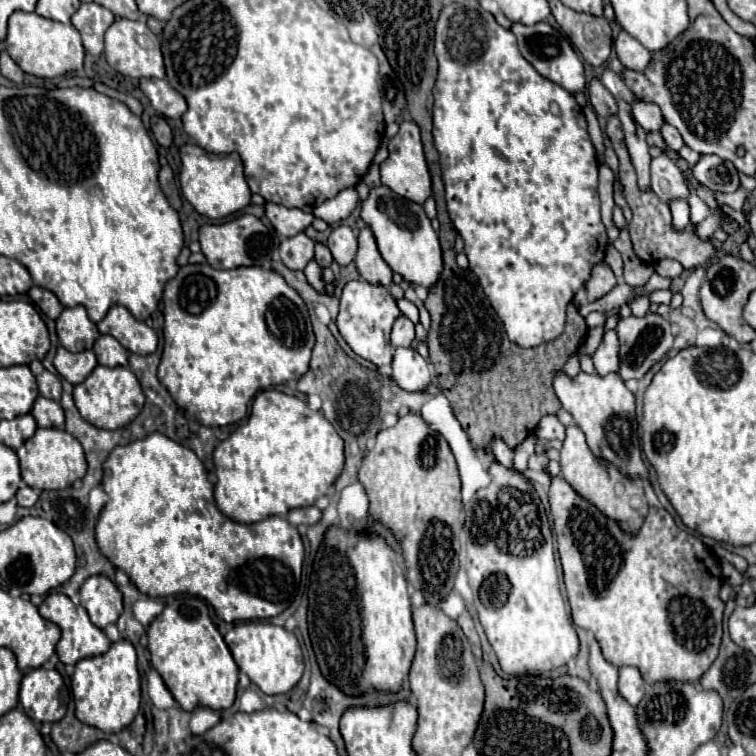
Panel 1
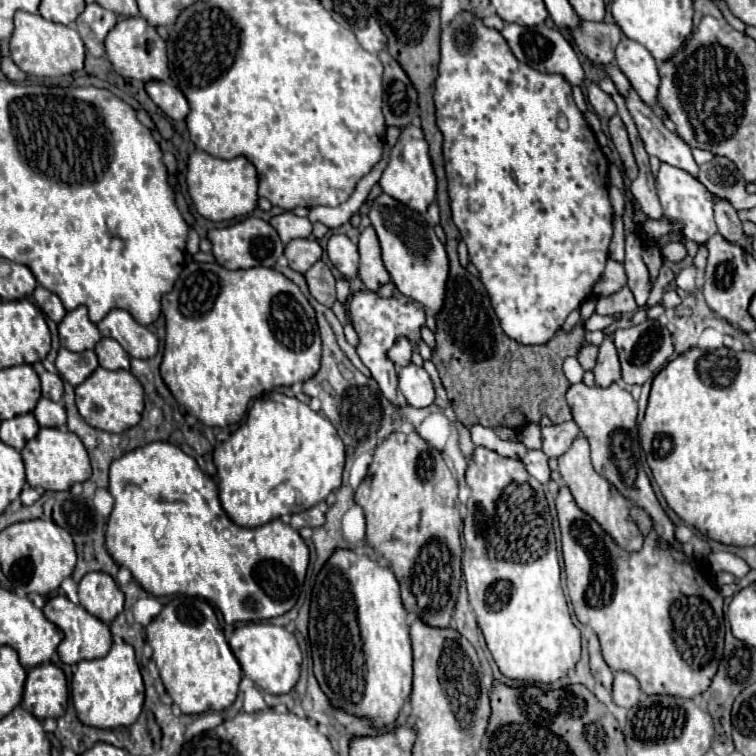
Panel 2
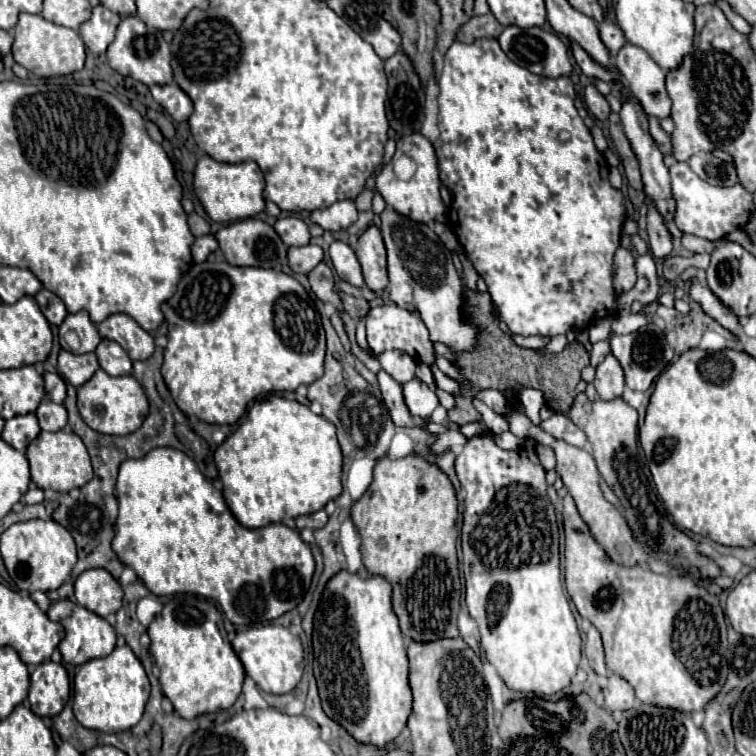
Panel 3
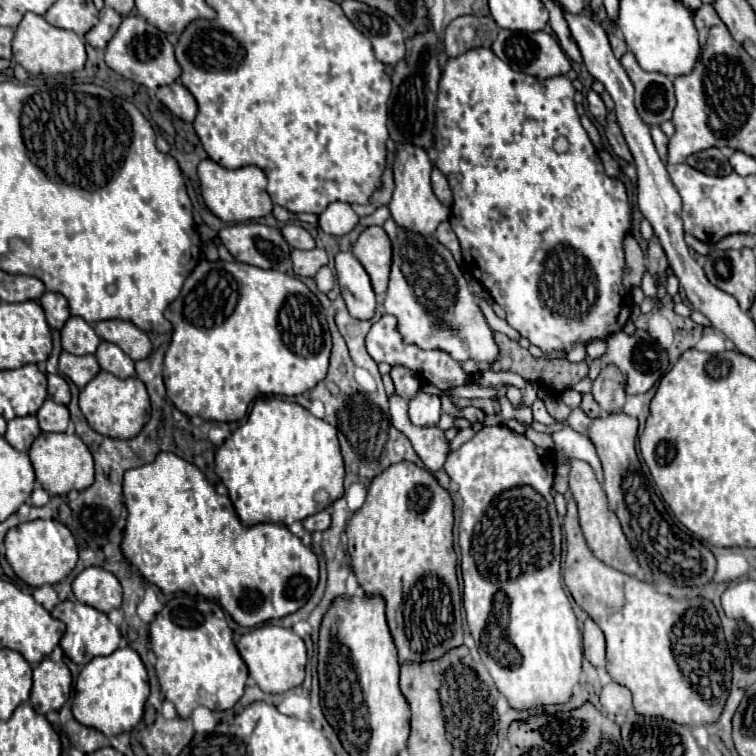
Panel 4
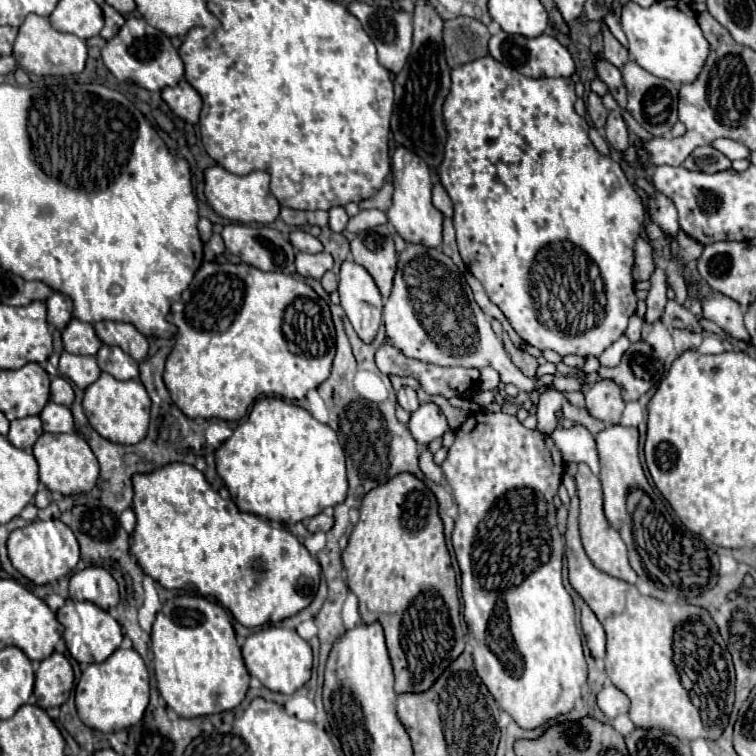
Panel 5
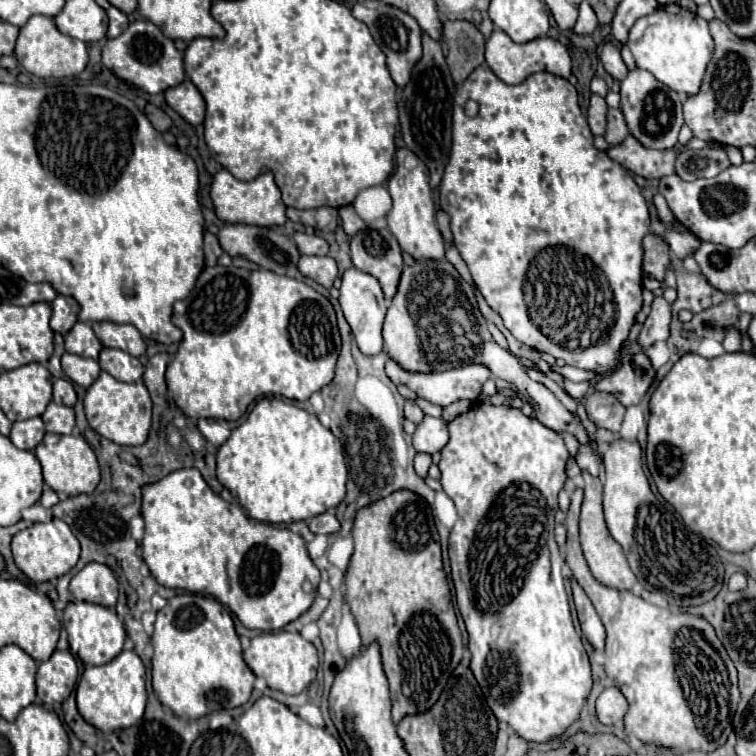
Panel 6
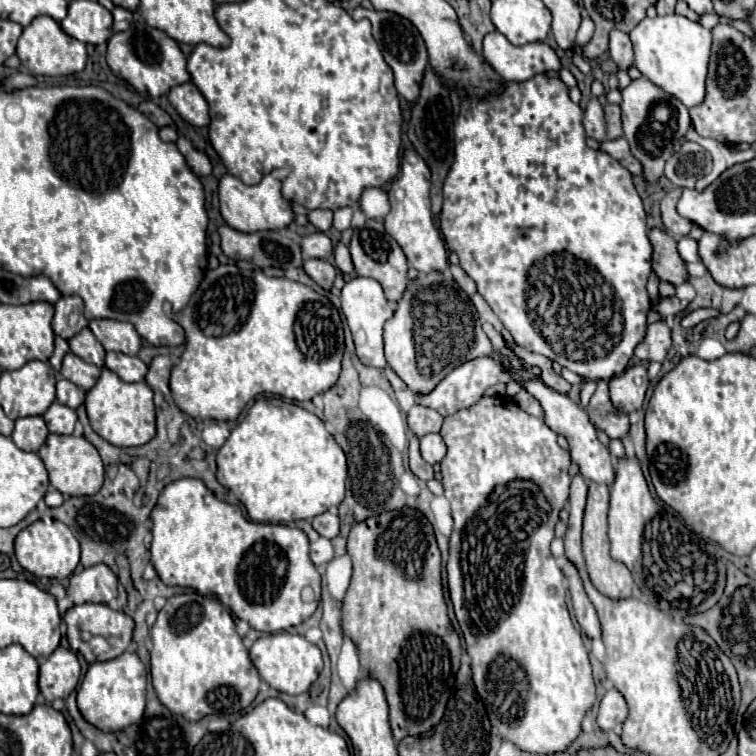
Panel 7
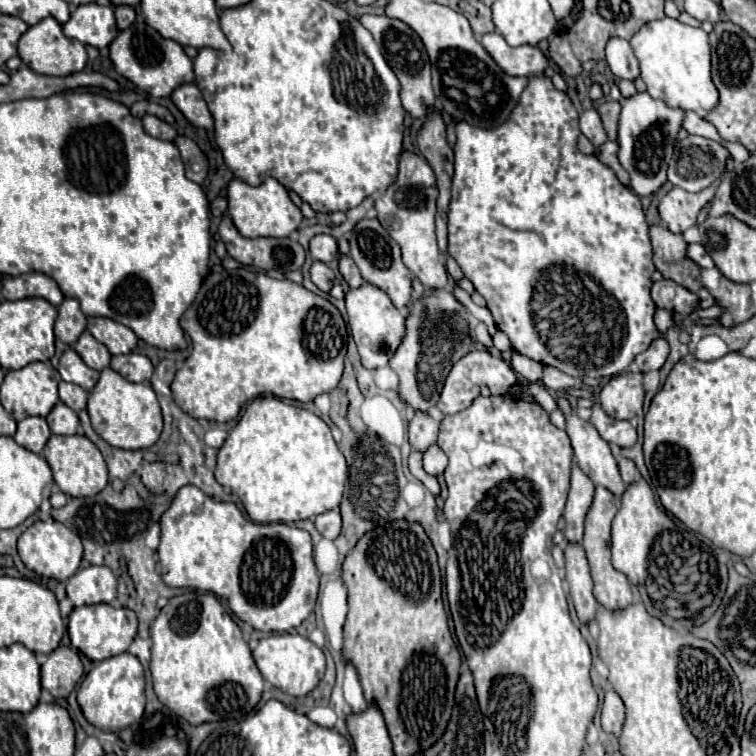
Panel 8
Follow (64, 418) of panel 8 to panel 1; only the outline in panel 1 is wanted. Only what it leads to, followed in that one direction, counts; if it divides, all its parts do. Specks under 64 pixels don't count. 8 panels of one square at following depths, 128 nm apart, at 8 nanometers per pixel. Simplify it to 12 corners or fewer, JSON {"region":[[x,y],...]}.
{"region":[[38,396],[32,416],[40,428],[64,428],[56,400]]}

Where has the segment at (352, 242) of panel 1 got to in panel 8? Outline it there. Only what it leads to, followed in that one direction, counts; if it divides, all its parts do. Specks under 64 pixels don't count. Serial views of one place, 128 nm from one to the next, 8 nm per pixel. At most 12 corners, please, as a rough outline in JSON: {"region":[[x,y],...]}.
{"region":[[380,288],[346,294],[364,368],[388,366],[406,332]]}

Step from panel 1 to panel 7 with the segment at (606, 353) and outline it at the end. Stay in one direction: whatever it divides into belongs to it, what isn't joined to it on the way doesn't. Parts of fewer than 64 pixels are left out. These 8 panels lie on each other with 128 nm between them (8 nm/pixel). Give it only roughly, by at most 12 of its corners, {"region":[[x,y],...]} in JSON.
{"region":[[604,380],[588,404],[590,422],[612,440],[630,430],[608,398]]}

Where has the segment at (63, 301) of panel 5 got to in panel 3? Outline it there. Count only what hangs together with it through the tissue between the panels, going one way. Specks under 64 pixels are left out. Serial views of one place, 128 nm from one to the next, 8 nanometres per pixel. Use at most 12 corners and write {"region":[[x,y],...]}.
{"region":[[42,288],[34,298],[46,320],[60,326],[68,314],[54,292]]}

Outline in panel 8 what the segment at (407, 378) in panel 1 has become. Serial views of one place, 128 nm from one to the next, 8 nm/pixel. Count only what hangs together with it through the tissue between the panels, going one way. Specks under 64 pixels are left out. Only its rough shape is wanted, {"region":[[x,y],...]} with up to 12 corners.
{"region":[[438,446],[424,452],[424,470],[442,476],[448,466],[446,454]]}

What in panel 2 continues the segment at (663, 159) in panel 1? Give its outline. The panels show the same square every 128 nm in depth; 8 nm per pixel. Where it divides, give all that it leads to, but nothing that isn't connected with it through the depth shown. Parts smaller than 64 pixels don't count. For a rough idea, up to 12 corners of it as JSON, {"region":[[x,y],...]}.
{"region":[[682,168],[656,176],[664,216],[686,240],[704,244],[718,232],[720,198]]}

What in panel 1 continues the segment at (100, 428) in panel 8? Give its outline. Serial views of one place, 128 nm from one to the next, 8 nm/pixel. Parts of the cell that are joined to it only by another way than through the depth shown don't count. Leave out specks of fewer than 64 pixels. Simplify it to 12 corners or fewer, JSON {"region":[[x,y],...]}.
{"region":[[96,366],[74,386],[96,428],[130,424],[144,406],[134,372]]}

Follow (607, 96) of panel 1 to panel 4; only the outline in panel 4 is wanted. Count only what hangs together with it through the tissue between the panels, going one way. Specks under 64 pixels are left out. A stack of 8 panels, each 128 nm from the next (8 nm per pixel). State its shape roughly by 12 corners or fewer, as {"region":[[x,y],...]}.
{"region":[[590,90],[588,110],[594,122],[606,124],[606,106],[594,90]]}

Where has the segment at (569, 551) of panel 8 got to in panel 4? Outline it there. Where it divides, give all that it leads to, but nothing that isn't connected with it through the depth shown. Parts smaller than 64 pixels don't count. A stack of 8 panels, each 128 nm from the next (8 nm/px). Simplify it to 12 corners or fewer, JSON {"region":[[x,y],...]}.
{"region":[[592,618],[584,622],[584,656],[606,664],[604,634]]}

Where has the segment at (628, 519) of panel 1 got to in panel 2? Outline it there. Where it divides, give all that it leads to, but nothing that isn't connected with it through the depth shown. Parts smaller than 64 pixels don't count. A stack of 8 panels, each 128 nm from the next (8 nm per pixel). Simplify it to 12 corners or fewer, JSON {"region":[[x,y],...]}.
{"region":[[586,438],[558,458],[578,508],[624,548],[642,538],[626,498],[592,468]]}

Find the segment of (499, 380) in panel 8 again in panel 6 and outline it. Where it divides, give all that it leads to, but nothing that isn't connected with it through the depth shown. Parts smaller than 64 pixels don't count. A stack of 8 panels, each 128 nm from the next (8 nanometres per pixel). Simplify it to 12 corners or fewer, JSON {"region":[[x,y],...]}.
{"region":[[394,360],[386,374],[436,406],[474,402],[492,376],[484,364],[410,374]]}

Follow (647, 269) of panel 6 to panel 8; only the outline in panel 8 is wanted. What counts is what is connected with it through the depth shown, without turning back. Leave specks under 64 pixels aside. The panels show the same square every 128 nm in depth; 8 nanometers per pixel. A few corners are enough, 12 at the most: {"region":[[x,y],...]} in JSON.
{"region":[[650,226],[656,270],[690,292],[702,288],[702,268],[686,240]]}

